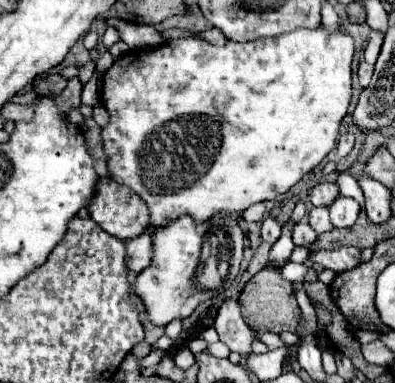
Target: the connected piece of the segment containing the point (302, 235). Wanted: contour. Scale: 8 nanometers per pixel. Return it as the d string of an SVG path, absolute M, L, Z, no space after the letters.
M298 222L294 226L294 244L308 248L308 244L316 238L316 232L310 228L308 222Z

